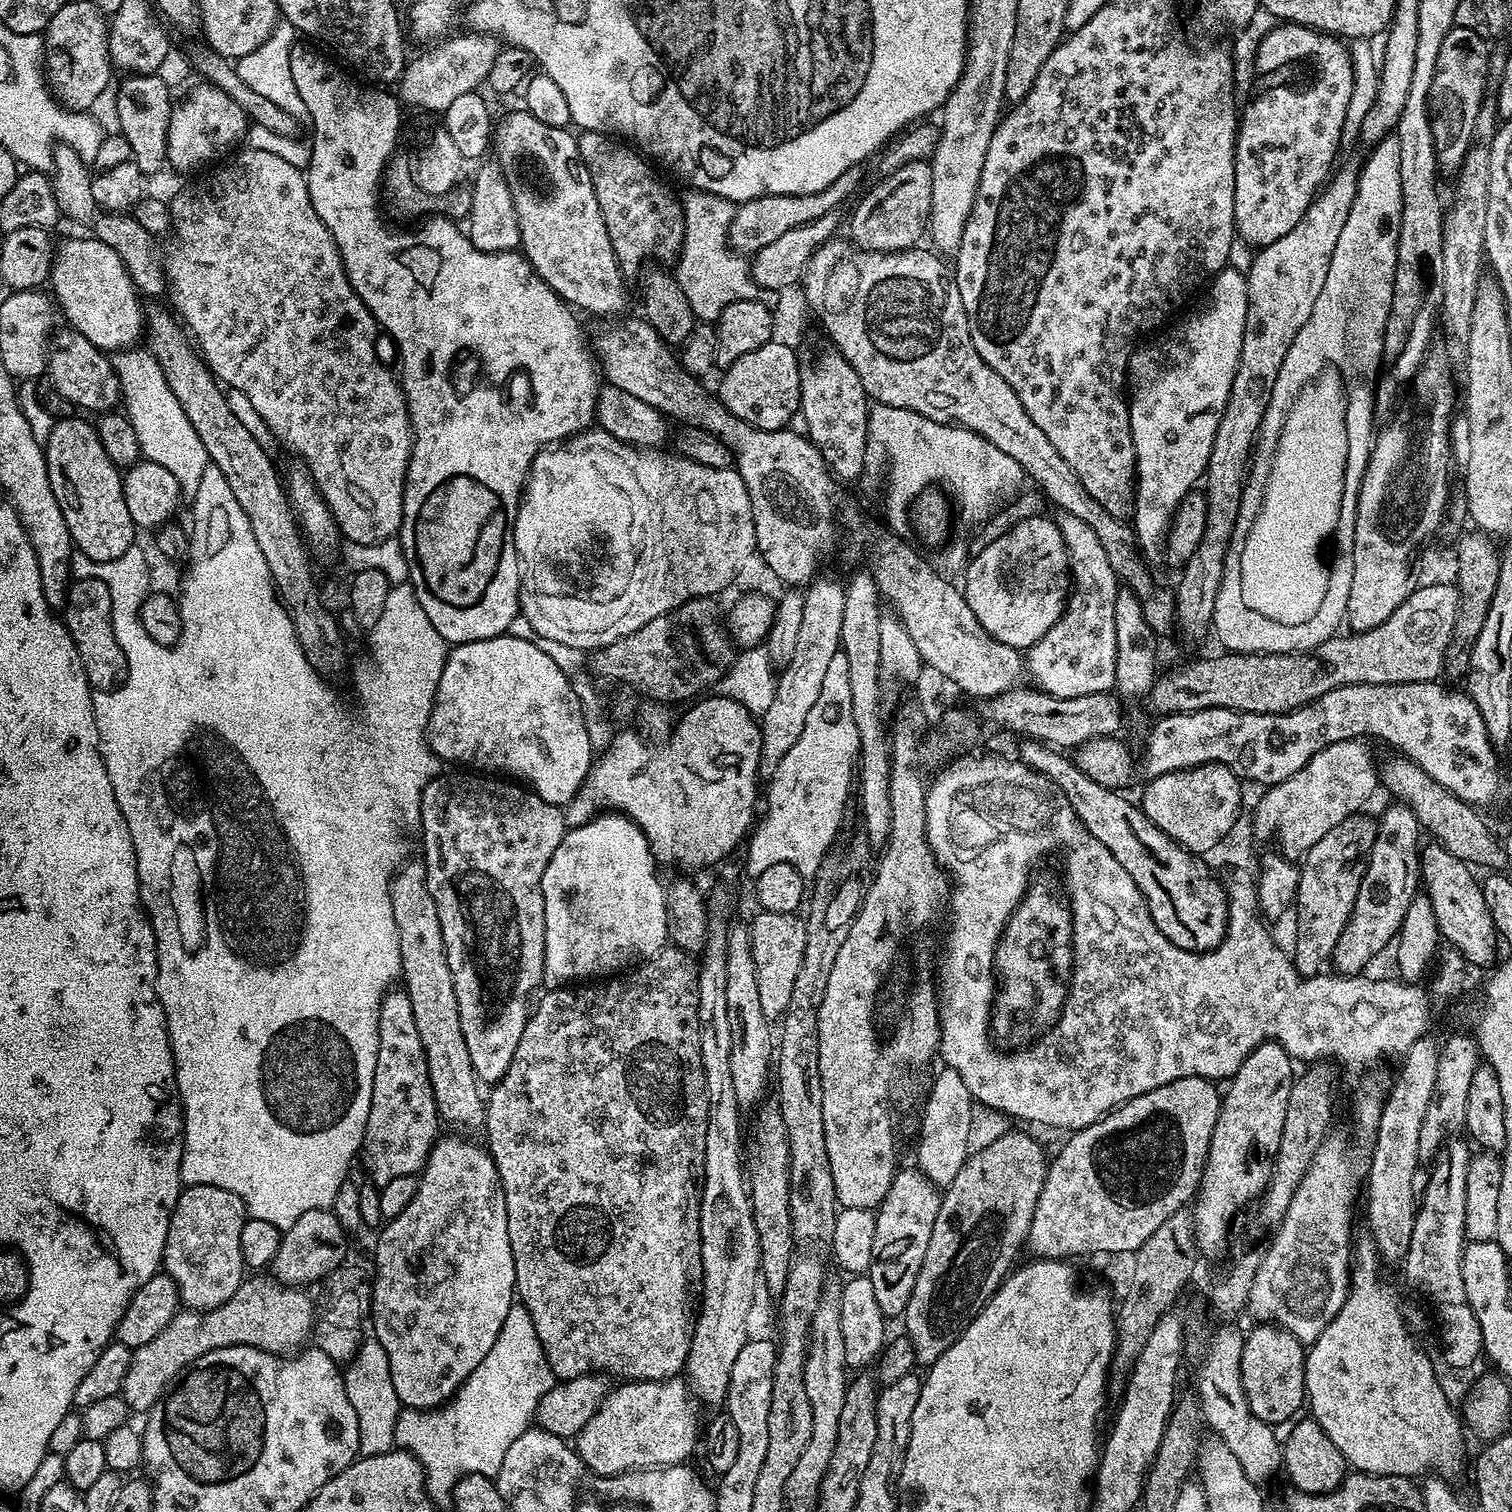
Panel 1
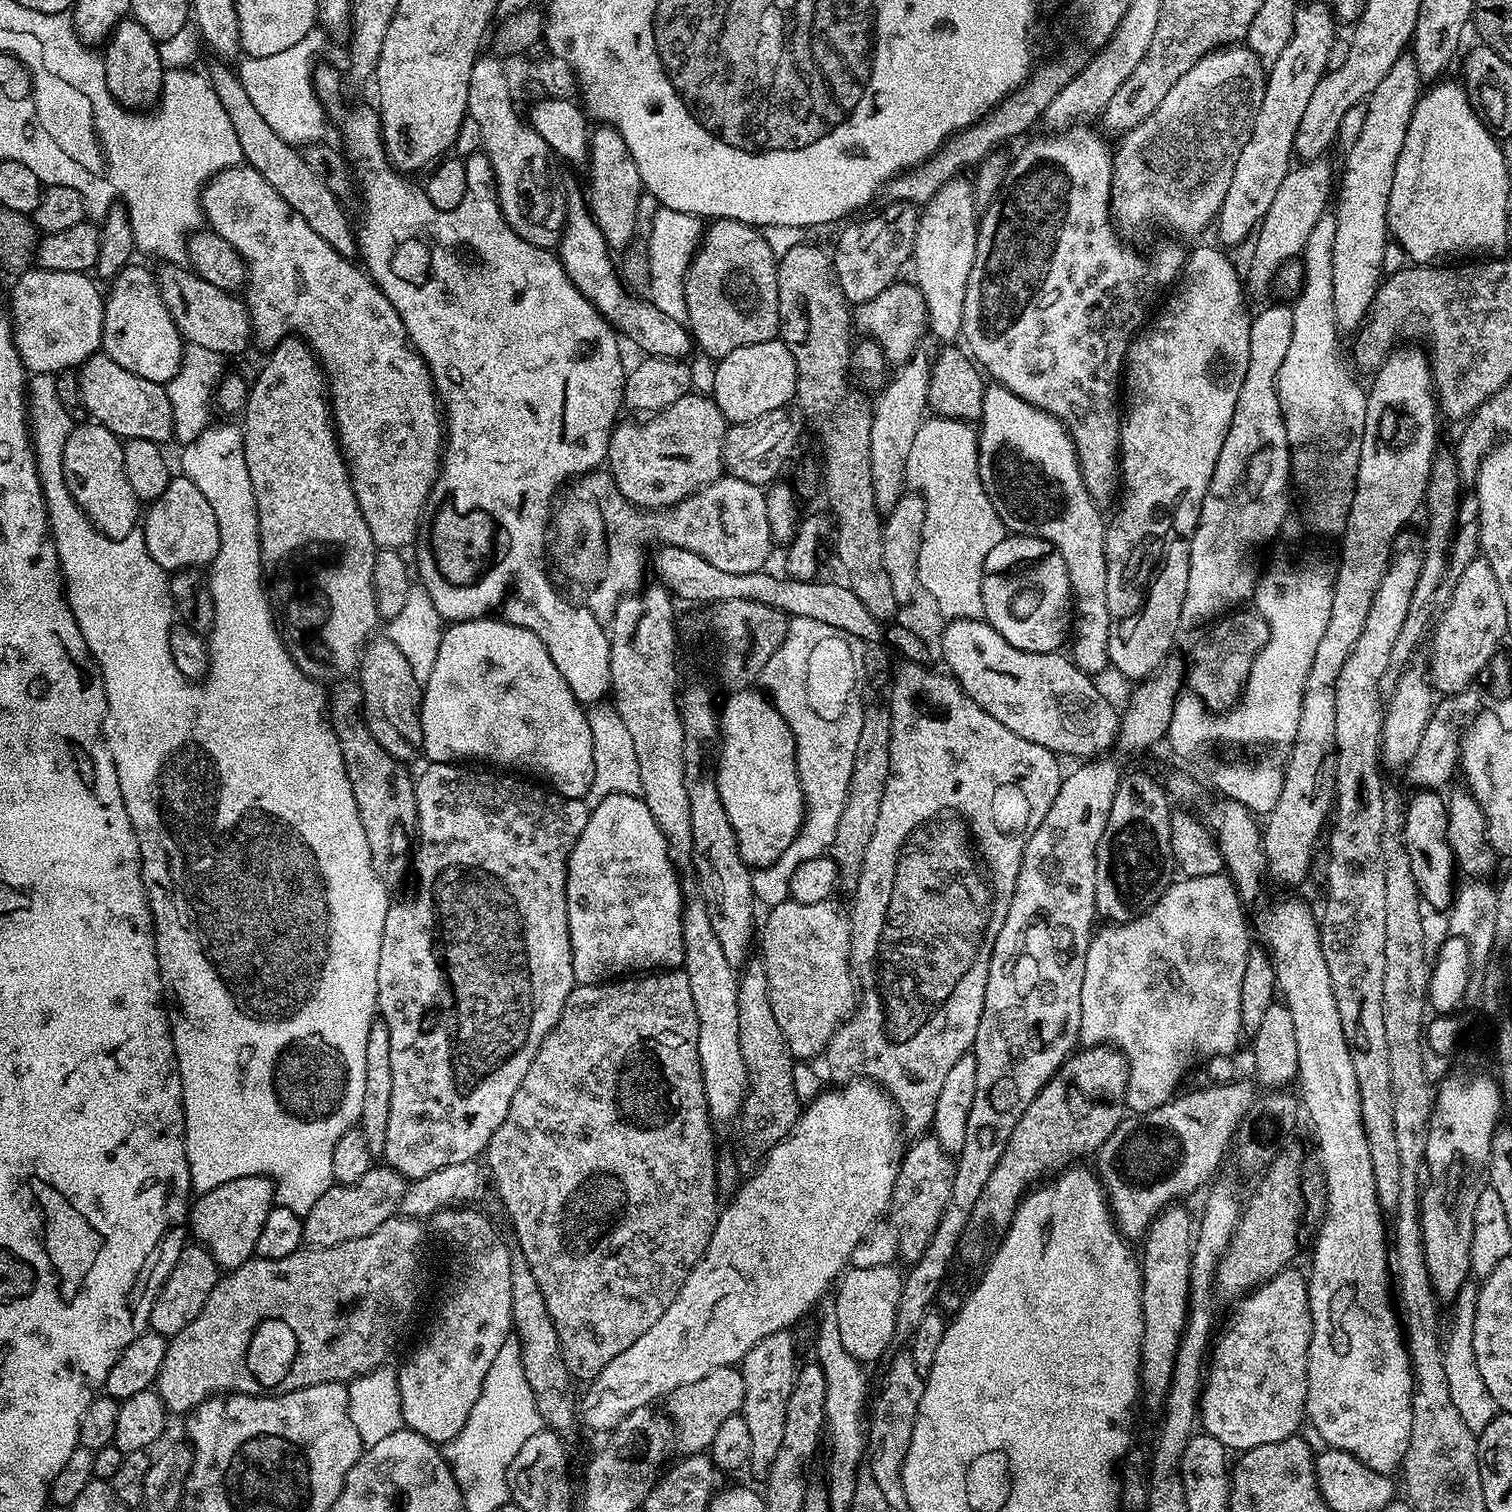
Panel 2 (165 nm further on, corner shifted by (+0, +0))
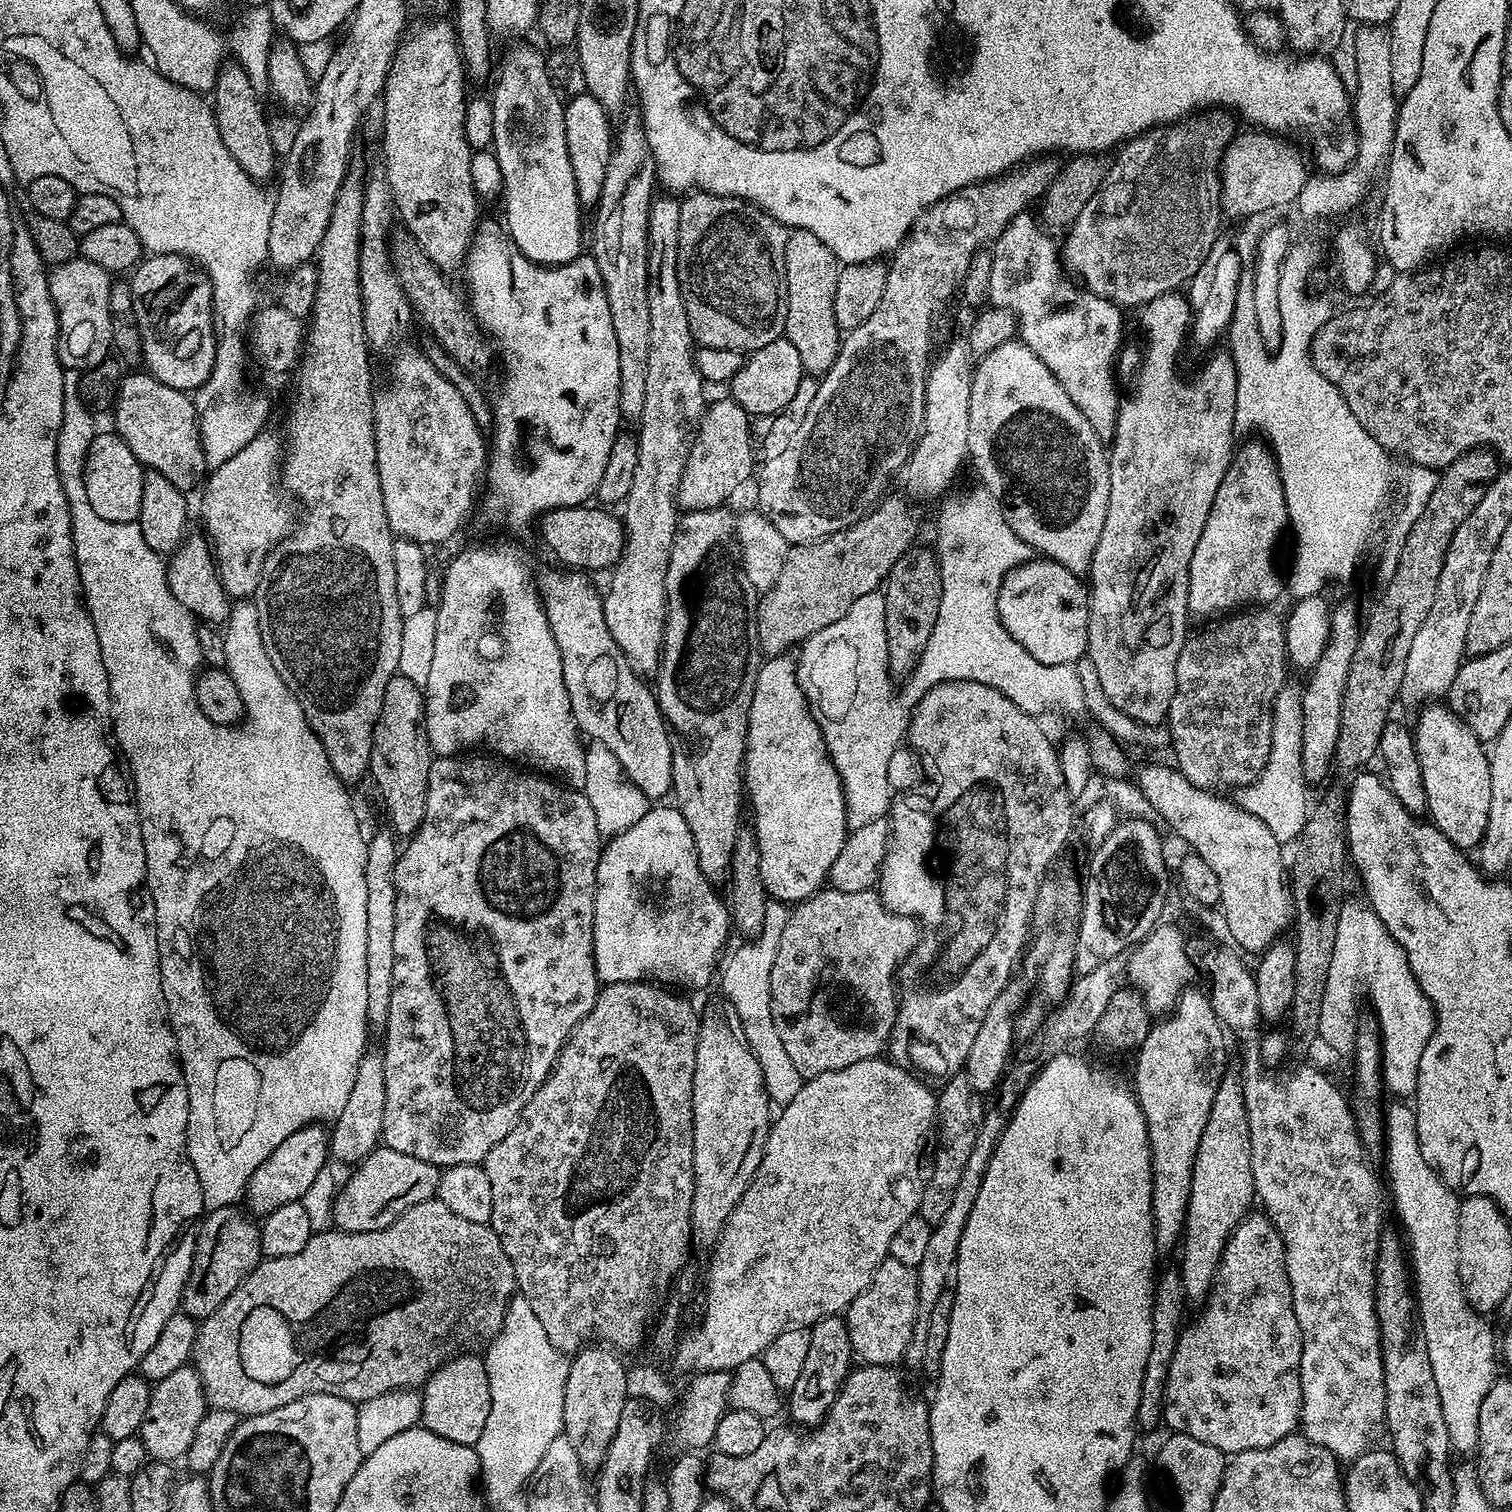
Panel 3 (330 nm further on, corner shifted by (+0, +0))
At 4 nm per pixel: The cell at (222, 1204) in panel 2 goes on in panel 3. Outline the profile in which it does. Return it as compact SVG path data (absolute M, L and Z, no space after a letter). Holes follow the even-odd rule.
M319 1123L307 1124L304 1128L299 1128L254 1174L248 1183L246 1193L246 1208L253 1217L263 1218L268 1216L278 1206L286 1206L286 1202L295 1200L303 1201L304 1195L316 1184L316 1179L324 1172L324 1163L330 1160L330 1132L327 1127Z

